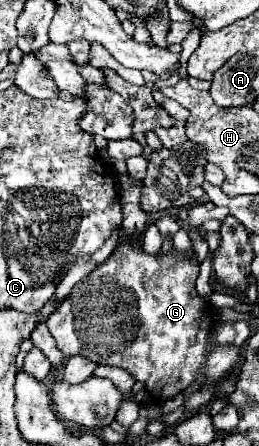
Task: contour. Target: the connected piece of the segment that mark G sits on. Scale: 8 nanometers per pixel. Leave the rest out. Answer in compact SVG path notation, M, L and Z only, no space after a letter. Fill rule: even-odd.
M120 243L112 257L98 265L86 279L82 279L66 297L62 307L46 321L58 349L66 357L82 355L98 365L116 365L130 371L136 381L144 383L156 401L166 401L184 393L194 381L196 371L204 369L206 383L218 381L228 375L240 357L236 345L210 345L212 319L208 303L196 293L194 281L198 277L198 261L182 261L174 251L168 255L148 255L136 243Z

